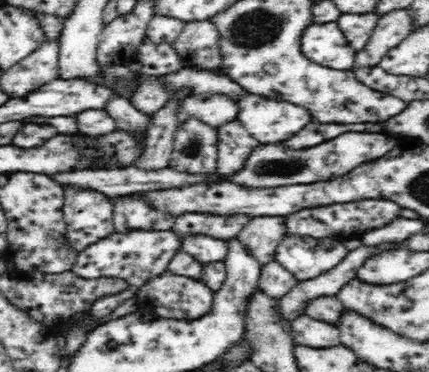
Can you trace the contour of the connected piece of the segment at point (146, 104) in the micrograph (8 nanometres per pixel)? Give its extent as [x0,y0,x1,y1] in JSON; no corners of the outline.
[130,76,171,116]

